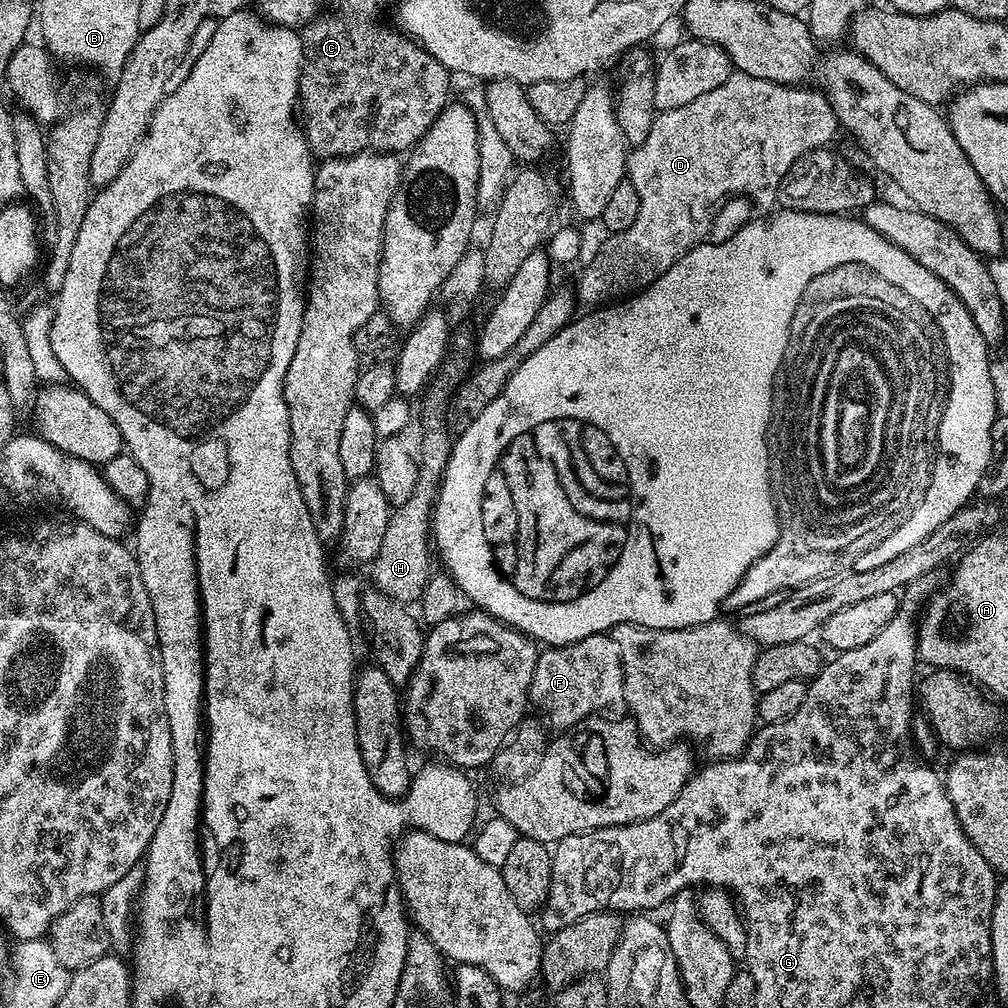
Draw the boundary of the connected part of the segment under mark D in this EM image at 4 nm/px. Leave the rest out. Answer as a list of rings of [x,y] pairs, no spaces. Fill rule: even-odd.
[[[737,71],[710,94],[694,98],[694,102],[678,106],[678,110],[659,113],[646,142],[635,145],[626,156],[626,179],[638,190],[638,218],[634,218],[630,230],[609,235],[596,257],[581,270],[580,281],[574,284],[575,299],[581,305],[607,306],[635,296],[641,288],[649,288],[682,254],[707,237],[704,235],[716,216],[716,207],[726,203],[728,196],[771,193],[798,158],[815,148],[831,145],[835,132],[838,125],[830,102],[815,87],[775,84]]]

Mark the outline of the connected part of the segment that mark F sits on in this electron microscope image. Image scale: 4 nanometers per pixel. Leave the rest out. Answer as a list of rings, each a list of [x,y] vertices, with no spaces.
[[[601,634],[561,648],[545,647],[536,657],[528,695],[531,703],[544,711],[543,719],[560,728],[556,730],[571,730],[590,716],[607,713],[615,704],[623,705],[624,675],[618,646],[611,635]]]

